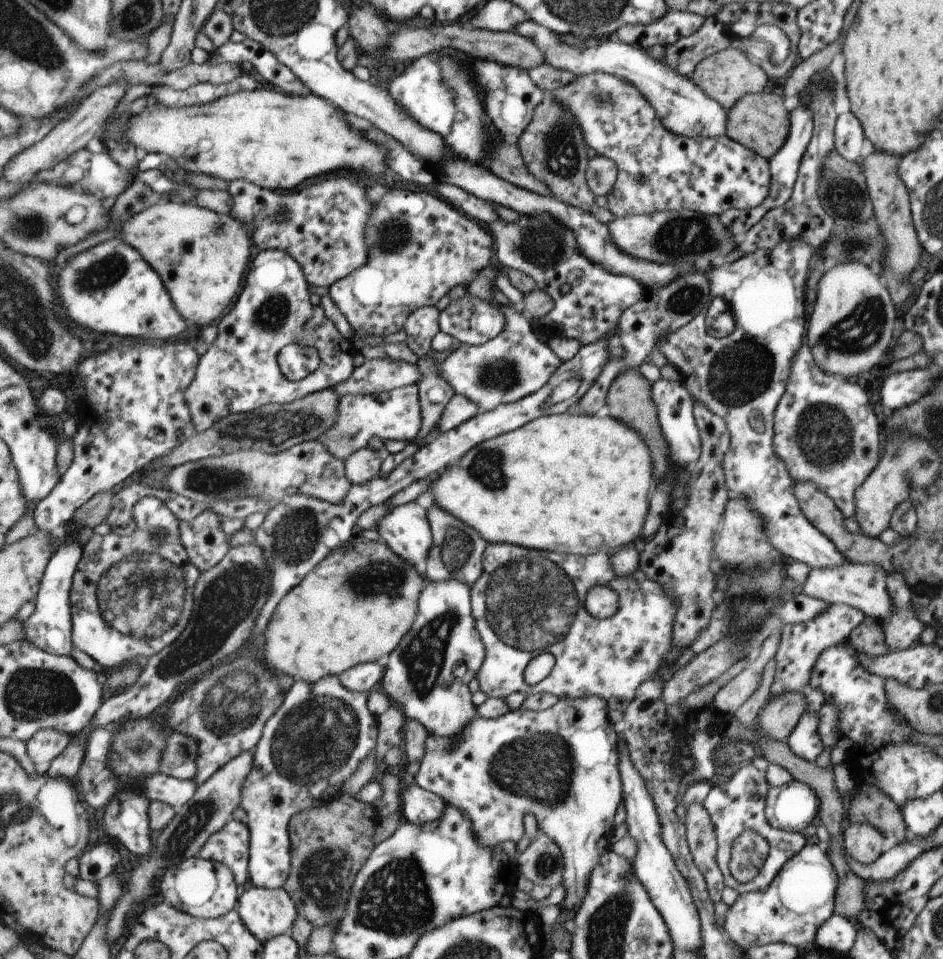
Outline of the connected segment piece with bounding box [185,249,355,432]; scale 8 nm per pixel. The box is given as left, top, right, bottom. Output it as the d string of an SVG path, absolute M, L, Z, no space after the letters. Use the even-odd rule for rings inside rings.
M271 249L259 252L255 257L243 294L239 296L235 308L232 308L231 312L228 312L227 316L216 325L218 330L216 339L201 357L196 378L185 392L185 400L191 409L191 418L197 432L207 432L219 420L231 414L253 412L267 404L289 404L325 389L335 389L353 376L355 366L353 366L352 344L345 342L335 324L325 316L321 305L311 304L309 287L302 265L287 252ZM290 344L310 346L319 352L321 366L300 381L285 378L279 366L278 354L284 346Z

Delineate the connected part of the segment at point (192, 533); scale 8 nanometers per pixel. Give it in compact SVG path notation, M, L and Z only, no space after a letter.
M212 510L203 512L193 522L181 522L180 534L187 554L202 572L215 568L231 550L230 536L223 530L219 514Z

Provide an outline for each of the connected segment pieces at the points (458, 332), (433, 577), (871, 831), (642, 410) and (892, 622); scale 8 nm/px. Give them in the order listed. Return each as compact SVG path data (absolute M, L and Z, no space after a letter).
M467 293L457 300L449 301L446 308L438 312L439 330L468 345L480 345L493 339L502 331L503 322L503 314L495 304Z
M431 504L426 509L426 519L433 543L429 546L425 558L424 576L427 576L428 582L453 578L453 580L461 580L470 587L482 574L482 555L487 542L473 528L469 528L455 516L443 512L435 504Z
M849 824L842 832L842 848L859 864L873 863L881 855L881 832L871 824Z
M638 369L625 370L608 387L606 404L609 417L623 422L627 428L633 428L643 438L647 448L651 448L651 460L655 459L659 462L654 466L655 478L663 479L671 468L666 465L666 457L669 452L667 452L666 440L663 440L662 427L655 412L655 404L651 402L651 396L649 396L649 388L651 388L650 382L647 382L646 377L639 373Z
M899 572L886 575L886 592L891 598L891 612L879 623L887 653L892 653L911 647L925 626L910 608L912 592Z

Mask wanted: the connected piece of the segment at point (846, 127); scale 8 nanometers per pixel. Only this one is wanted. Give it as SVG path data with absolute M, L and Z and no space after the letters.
M851 111L841 113L834 123L834 148L841 158L853 162L864 156L867 148L864 131Z

